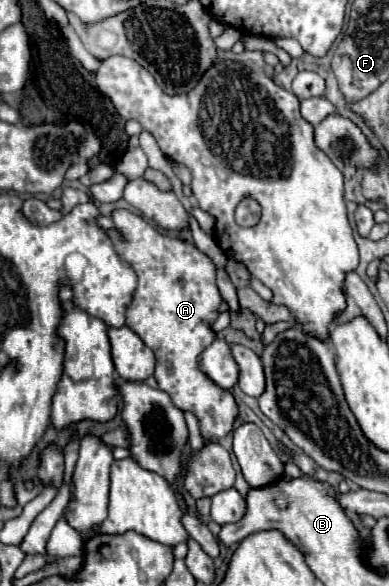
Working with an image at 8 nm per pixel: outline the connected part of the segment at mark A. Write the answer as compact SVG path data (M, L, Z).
M125 209L113 211L113 223L117 231L107 231L117 253L133 265L139 283L133 295L133 303L127 309L127 327L133 329L141 341L155 353L155 379L159 383L159 389L165 391L173 405L181 411L191 411L197 415L199 425L201 425L201 435L203 439L219 439L225 437L227 433L233 431L233 421L237 417L237 403L229 391L217 389L209 377L205 377L197 369L197 357L201 355L201 349L205 345L211 345L215 339L215 333L211 331L211 323L217 319L217 309L221 305L221 295L215 285L215 265L207 255L203 255L193 243L185 243L175 237L161 235L153 225L149 225L145 219L139 215L133 215Z

